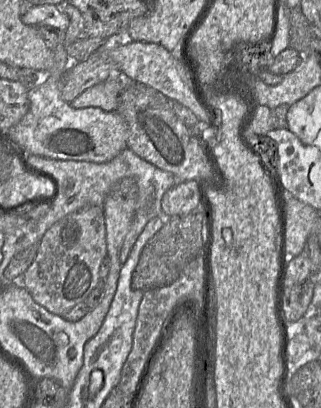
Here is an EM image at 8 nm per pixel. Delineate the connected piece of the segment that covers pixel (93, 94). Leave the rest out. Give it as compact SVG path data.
M117 74L86 89L70 105L76 109L96 107L106 112L116 111L120 93L135 83L126 75Z

